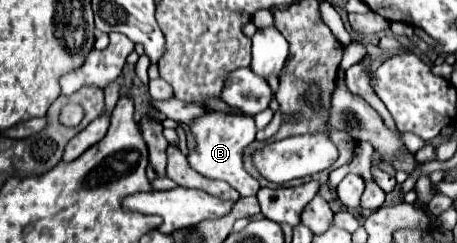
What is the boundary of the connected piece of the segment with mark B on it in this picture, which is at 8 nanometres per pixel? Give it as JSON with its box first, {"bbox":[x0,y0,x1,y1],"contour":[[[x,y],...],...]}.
{"bbox":[188,112,260,196],"contour":[[[208,112],[196,118],[190,124],[190,130],[196,136],[198,146],[188,154],[190,166],[206,178],[228,182],[232,188],[238,190],[240,196],[256,196],[260,184],[244,169],[242,160],[244,148],[252,142],[252,124],[254,118],[250,116],[226,114],[226,112]]]}

